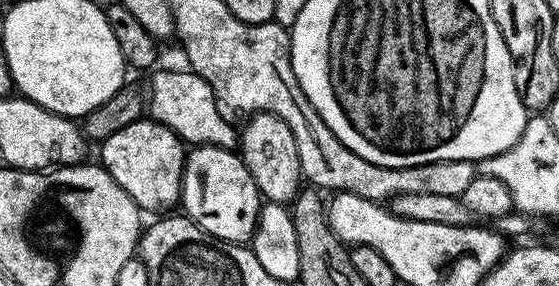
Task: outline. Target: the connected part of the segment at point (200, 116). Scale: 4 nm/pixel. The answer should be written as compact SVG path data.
M185 70L153 72L155 75L150 79L150 99L148 95L149 118L175 131L179 139L187 144L237 148L240 143L239 132L222 116L223 108L214 97L212 85L208 85L208 81L204 81L204 77L197 75L194 70Z

